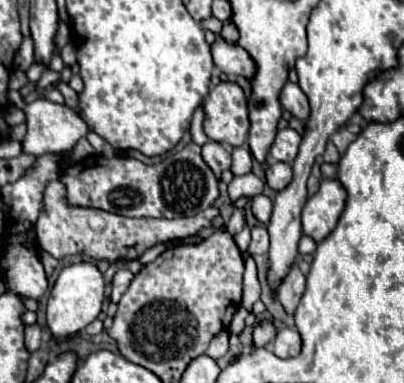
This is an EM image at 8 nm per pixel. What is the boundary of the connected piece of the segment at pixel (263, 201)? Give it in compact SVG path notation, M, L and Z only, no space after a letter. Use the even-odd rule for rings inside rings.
M259 194L259 196L255 196L255 198L251 200L251 210L253 210L253 216L255 216L261 224L267 224L269 218L271 218L273 202L271 202L267 196Z

